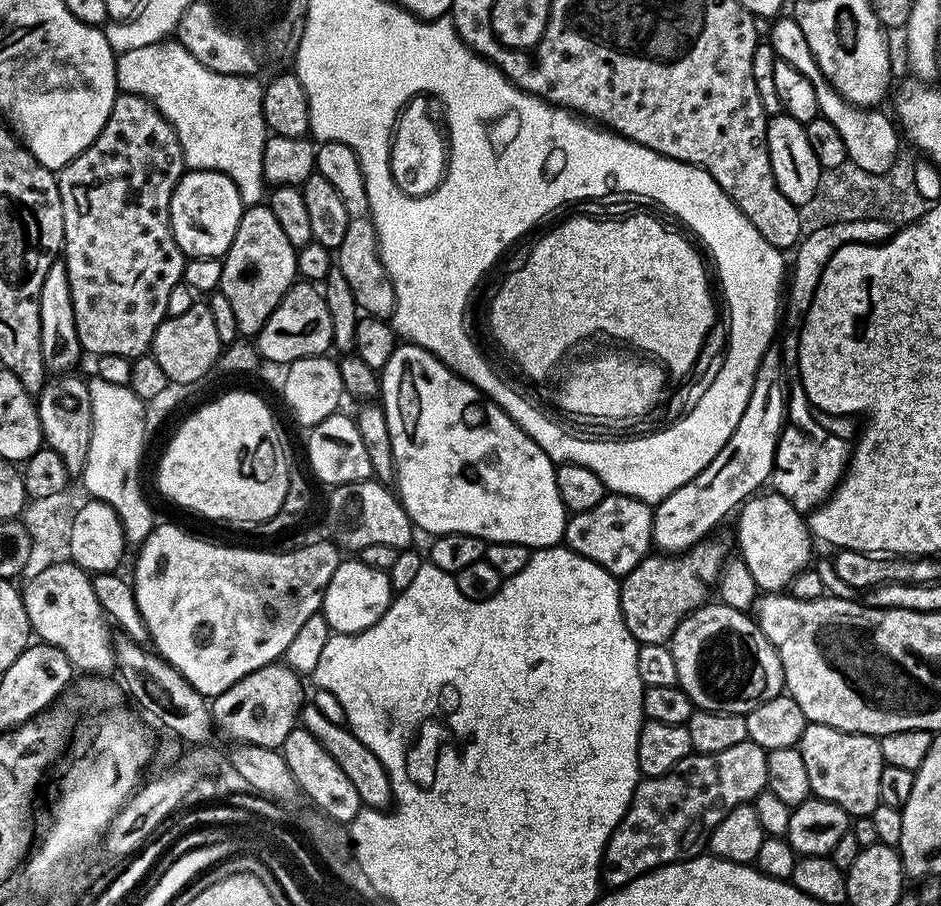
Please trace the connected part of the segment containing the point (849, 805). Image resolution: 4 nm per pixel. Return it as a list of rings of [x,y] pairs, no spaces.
[[[809,722],[804,727],[798,747],[803,760],[806,761],[806,771],[815,799],[842,806],[842,810],[846,810],[852,818],[871,816],[872,811],[880,804],[878,781],[882,779],[885,766],[877,737],[843,732],[825,724]]]

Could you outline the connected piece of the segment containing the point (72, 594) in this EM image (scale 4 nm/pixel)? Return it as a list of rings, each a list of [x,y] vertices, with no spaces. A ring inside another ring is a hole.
[[[65,562],[48,566],[27,583],[23,585],[22,595],[28,627],[35,635],[36,632],[40,635],[37,637],[43,643],[58,646],[70,658],[73,669],[84,674],[108,674],[117,667],[114,632],[111,632],[110,621],[94,595],[89,573],[82,571],[77,564]]]

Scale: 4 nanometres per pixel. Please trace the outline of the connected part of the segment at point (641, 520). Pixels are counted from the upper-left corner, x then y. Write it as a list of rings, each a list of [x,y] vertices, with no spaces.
[[[609,494],[602,502],[598,502],[598,506],[594,506],[594,510],[577,512],[567,517],[563,543],[578,555],[590,558],[590,562],[602,566],[611,576],[623,578],[653,551],[652,514],[653,509],[643,500],[635,500],[632,496]]]

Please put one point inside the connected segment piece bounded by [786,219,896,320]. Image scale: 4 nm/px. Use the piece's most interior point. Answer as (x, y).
(815, 248)

